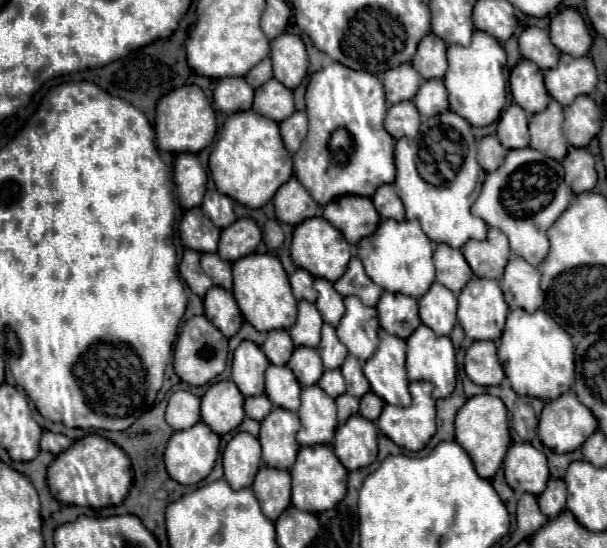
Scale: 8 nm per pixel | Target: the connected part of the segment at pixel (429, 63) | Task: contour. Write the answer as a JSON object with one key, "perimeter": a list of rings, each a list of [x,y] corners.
{"perimeter":[[[428,33],[418,45],[412,67],[426,79],[442,79],[446,75],[446,43]]]}

